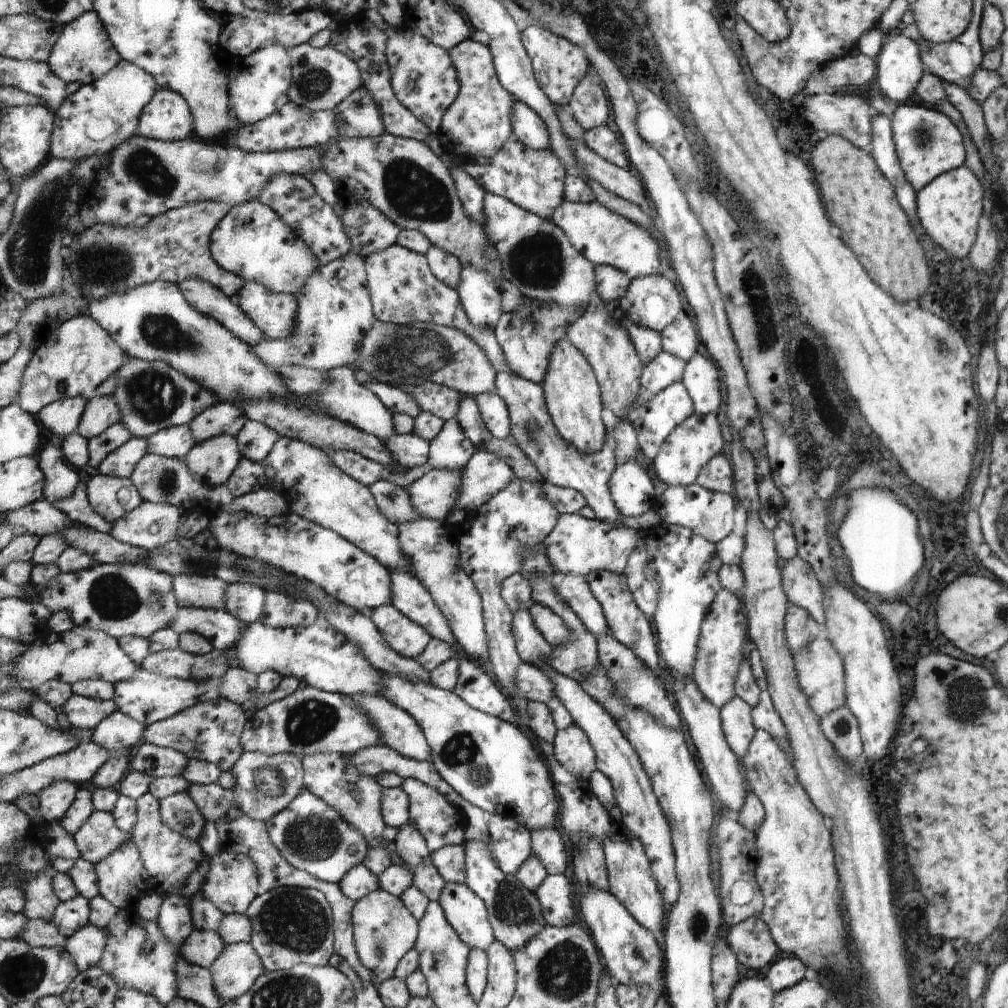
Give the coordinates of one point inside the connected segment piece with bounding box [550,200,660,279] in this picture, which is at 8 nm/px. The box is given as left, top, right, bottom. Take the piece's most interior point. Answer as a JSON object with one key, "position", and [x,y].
{"position":[604,237]}

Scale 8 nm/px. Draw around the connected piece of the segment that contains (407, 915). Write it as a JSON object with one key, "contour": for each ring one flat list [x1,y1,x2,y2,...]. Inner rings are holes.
{"contour":[[380,888,355,902,352,911,353,939,358,958,373,974,374,986,396,976,397,964,416,944,420,922,401,897]]}

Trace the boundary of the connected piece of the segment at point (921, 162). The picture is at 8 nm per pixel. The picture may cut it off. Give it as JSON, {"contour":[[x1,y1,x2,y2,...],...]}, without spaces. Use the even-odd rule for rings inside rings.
{"contour":[[906,102,897,105,890,116,899,163,906,180,916,193,932,183,938,175,964,164,966,154,962,146,962,134,952,124,952,120,941,111,936,112,932,106,924,108,916,103]]}

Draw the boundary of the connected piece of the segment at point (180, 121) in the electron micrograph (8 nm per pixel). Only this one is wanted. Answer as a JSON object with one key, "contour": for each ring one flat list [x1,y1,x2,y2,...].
{"contour":[[160,89,140,113,137,134,152,140,181,141,192,132,192,111,185,97]]}

